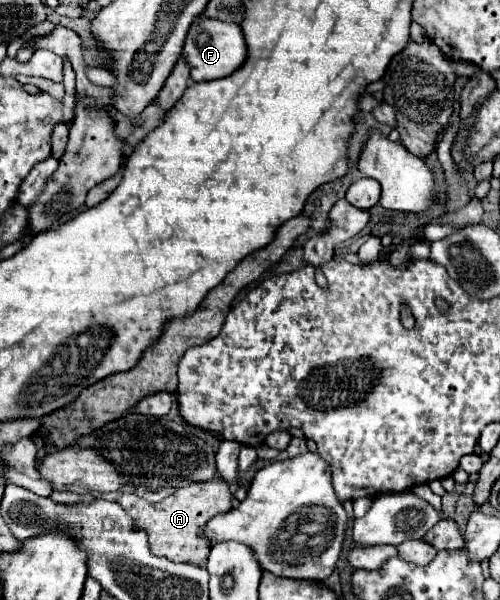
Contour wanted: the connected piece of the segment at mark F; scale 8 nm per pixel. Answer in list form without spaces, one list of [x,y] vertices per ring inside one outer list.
[[[199,16],[199,18],[195,18],[195,22],[191,24],[191,28],[187,32],[183,56],[191,68],[191,78],[195,82],[217,80],[217,78],[225,78],[229,74],[233,74],[243,64],[243,60],[247,58],[247,46],[243,40],[243,32],[237,24]]]

